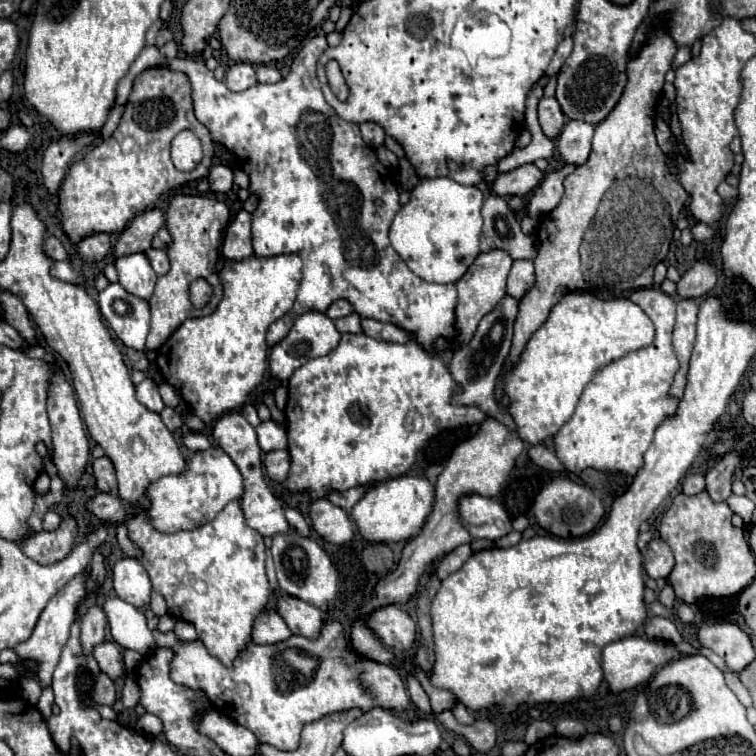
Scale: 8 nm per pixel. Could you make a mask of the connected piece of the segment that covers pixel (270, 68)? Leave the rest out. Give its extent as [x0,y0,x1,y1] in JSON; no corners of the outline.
[256,63,282,83]

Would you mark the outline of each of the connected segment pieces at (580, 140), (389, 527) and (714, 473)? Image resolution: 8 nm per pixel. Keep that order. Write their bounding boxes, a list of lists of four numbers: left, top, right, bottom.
[[556,121,594,167],[352,475,434,543],[706,453,740,503]]

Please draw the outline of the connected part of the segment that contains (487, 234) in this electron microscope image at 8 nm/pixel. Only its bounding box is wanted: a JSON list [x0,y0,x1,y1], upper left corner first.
[480,195,538,259]

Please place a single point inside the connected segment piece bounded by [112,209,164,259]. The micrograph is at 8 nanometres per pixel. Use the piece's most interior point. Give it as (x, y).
(136, 237)

